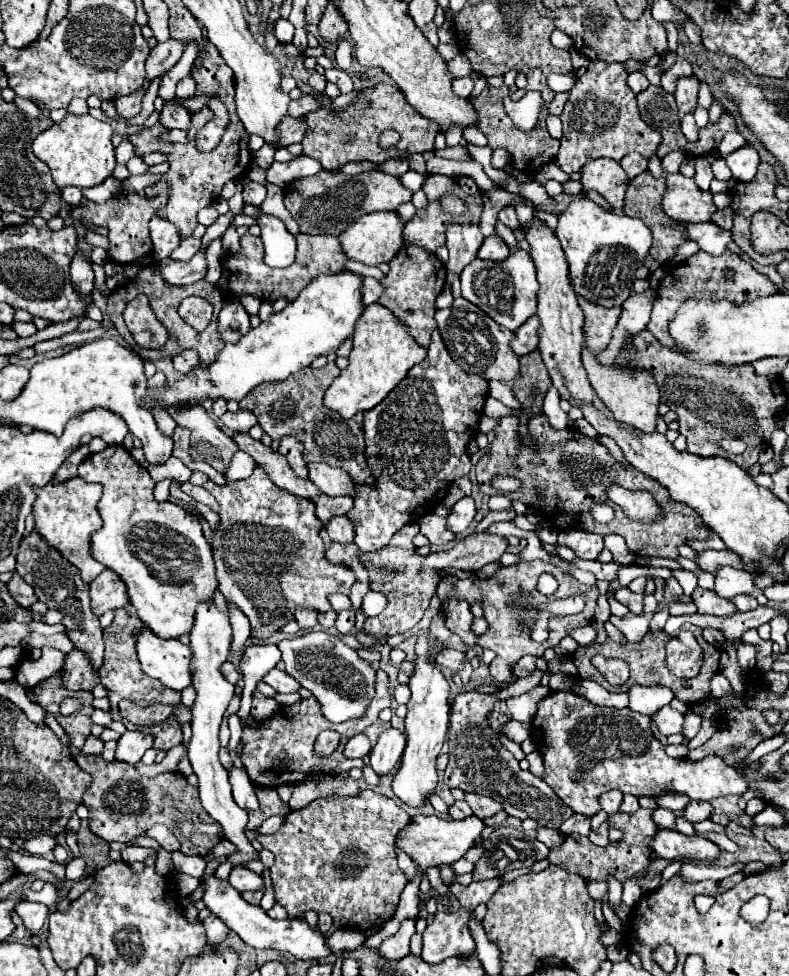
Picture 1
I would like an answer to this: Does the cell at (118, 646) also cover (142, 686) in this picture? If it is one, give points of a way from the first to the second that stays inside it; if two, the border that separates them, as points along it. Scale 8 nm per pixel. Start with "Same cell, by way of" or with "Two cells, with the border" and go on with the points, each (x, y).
Same cell, by way of (130, 686)

